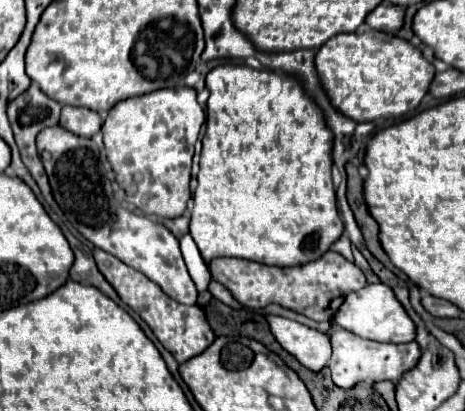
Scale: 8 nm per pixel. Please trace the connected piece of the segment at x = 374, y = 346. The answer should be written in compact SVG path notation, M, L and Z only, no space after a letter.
M337 330L335 342L333 342L333 358L329 360L329 370L335 386L349 390L357 386L357 382L371 382L371 384L383 382L383 380L397 382L397 378L401 378L405 370L413 370L413 366L417 366L417 358L421 358L421 346L417 346L417 342L381 344L381 342L357 338L347 330Z

